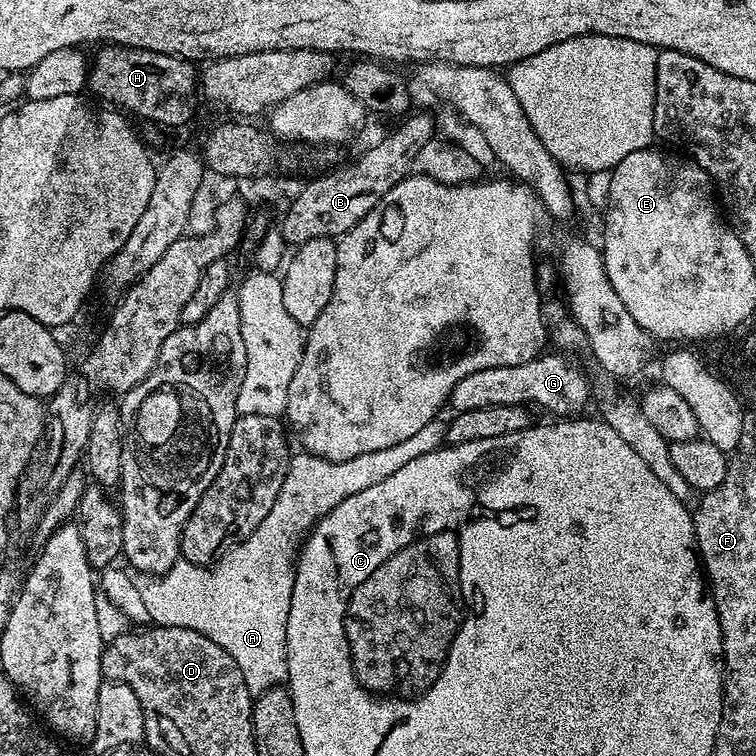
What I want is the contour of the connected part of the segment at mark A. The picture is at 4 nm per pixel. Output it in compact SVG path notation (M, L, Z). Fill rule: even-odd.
M444 418L431 420L411 438L405 438L394 446L386 446L386 450L358 454L358 458L327 460L321 456L314 456L310 452L297 451L291 457L274 506L241 544L235 544L211 567L197 566L181 558L176 560L174 566L170 566L170 570L166 570L163 576L144 578L139 581L142 603L146 606L151 623L161 628L166 626L189 628L195 632L201 632L206 638L222 646L222 650L226 650L232 655L234 662L238 662L238 670L242 670L242 678L246 678L246 686L254 694L283 685L288 678L286 622L290 614L290 598L294 594L296 561L308 533L316 527L319 520L326 514L330 514L330 510L334 510L334 506L338 506L338 502L370 486L375 486L377 482L383 482L385 478L390 478L390 474L406 466L406 462L411 462L414 458L422 458L422 454L430 454L441 447L447 438L448 423L449 421Z

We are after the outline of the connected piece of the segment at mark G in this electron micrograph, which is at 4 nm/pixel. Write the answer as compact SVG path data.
M541 354L536 357L535 360L527 360L526 362L522 362L518 366L494 366L490 370L478 370L474 374L466 374L466 378L462 378L462 382L458 382L458 386L454 386L454 390L452 391L452 399L450 401L450 408L453 413L459 413L464 411L470 411L475 409L481 409L482 407L488 406L518 406L525 405L531 406L533 409L536 408L545 408L548 412L553 412L553 417L556 418L572 418L577 414L583 413L580 412L584 407L588 404L588 380L583 376L582 373L579 372L578 369L575 368L574 365L571 364L569 357L564 354L556 354L560 356L548 356L549 354Z

